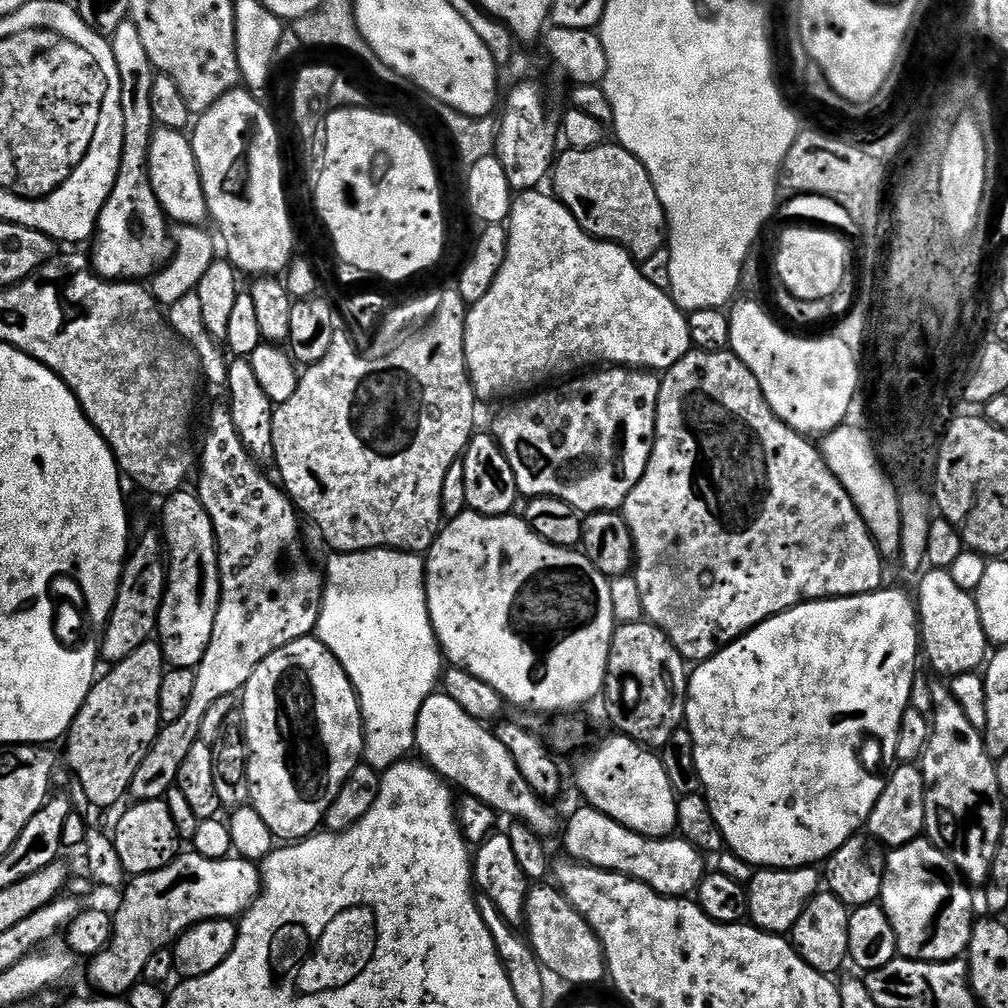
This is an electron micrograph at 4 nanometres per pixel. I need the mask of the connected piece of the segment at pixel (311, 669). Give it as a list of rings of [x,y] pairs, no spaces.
[[[315,635],[298,638],[282,646],[282,650],[274,650],[274,654],[270,654],[270,658],[263,660],[254,670],[254,674],[250,674],[250,682],[246,682],[242,693],[242,711],[244,713],[244,742],[248,746],[247,781],[251,808],[258,810],[262,822],[270,826],[273,837],[280,839],[281,836],[284,839],[281,841],[299,842],[313,835],[323,825],[326,810],[330,810],[330,802],[338,798],[338,790],[342,790],[346,778],[350,778],[350,770],[354,770],[361,764],[364,755],[364,719],[360,713],[356,691],[346,670],[342,670],[338,658],[334,658],[334,654],[330,654],[328,647],[321,640],[316,639]]]

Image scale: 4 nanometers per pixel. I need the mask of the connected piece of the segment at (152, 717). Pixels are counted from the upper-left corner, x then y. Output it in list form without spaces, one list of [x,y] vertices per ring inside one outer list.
[[[149,642],[138,646],[130,658],[120,664],[112,664],[109,672],[93,684],[86,702],[78,710],[74,722],[68,727],[68,768],[80,779],[84,796],[96,808],[112,808],[120,799],[128,796],[128,787],[134,782],[138,766],[142,766],[144,753],[154,746],[162,727],[160,721],[159,691],[166,671],[164,651],[159,643]]]

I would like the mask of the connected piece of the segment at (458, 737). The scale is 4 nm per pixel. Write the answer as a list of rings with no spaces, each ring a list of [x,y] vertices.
[[[437,690],[418,710],[416,723],[416,748],[421,752],[423,763],[443,776],[449,785],[465,788],[467,795],[486,802],[501,817],[512,816],[513,821],[530,826],[542,838],[557,835],[556,816],[549,805],[530,790],[530,782],[522,778],[522,770],[514,766],[510,750],[498,742],[495,731],[476,720],[454,698]]]

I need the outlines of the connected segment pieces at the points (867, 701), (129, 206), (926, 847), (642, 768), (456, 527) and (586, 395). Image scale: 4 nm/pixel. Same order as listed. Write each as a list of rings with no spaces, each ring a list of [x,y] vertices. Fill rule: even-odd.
[[[881,586],[876,592],[857,596],[810,600],[794,606],[782,614],[771,616],[732,644],[726,645],[718,654],[699,661],[691,669],[684,724],[690,730],[700,787],[714,814],[714,822],[718,822],[718,830],[722,830],[727,851],[732,851],[738,859],[753,864],[753,869],[810,868],[823,865],[851,836],[857,835],[867,825],[875,803],[883,794],[886,773],[890,766],[897,763],[895,736],[898,734],[898,726],[902,726],[902,714],[910,707],[910,690],[918,675],[916,655],[919,657],[922,652],[917,601],[913,597],[911,600],[900,588],[888,587]],[[864,736],[884,737],[877,748],[867,752],[864,749]]]
[[[132,19],[124,20],[122,26],[114,30],[110,43],[122,90],[120,101],[124,137],[118,178],[96,222],[90,267],[104,280],[140,282],[155,276],[171,260],[174,251],[174,236],[170,228],[168,232],[170,221],[154,194],[154,186],[150,186],[148,173],[150,142],[158,127],[154,110],[150,110],[150,89],[154,86],[154,78],[158,73],[150,62],[150,54],[146,54],[146,45],[143,44],[142,37],[138,34],[138,26],[134,26]]]
[[[917,838],[909,844],[893,847],[884,861],[884,881],[878,901],[890,918],[890,926],[896,931],[896,950],[905,960],[959,960],[968,951],[972,937],[972,892],[960,872],[942,850],[938,850],[927,838]]]
[[[611,734],[592,752],[589,760],[584,760],[576,768],[576,788],[585,796],[587,807],[597,808],[602,814],[614,818],[631,832],[649,836],[655,840],[671,837],[677,831],[676,819],[678,806],[676,791],[670,786],[670,778],[666,778],[666,766],[653,749],[646,748],[636,740],[623,734]]]
[[[465,511],[462,514],[451,517],[441,527],[439,536],[436,537],[435,542],[426,553],[426,571],[424,573],[424,585],[428,588],[428,609],[430,610],[430,618],[432,619],[432,625],[436,631],[436,641],[440,643],[440,650],[444,653],[447,663],[449,665],[464,668],[474,678],[478,678],[482,682],[486,682],[486,686],[490,686],[497,694],[500,695],[501,701],[507,702],[508,700],[512,704],[517,704],[520,708],[533,708],[536,712],[556,712],[552,714],[568,714],[571,708],[580,708],[583,704],[591,702],[595,696],[599,697],[604,690],[604,680],[608,677],[608,659],[610,658],[610,642],[612,641],[612,635],[616,629],[618,623],[618,617],[616,617],[616,604],[612,601],[612,588],[610,585],[609,577],[603,576],[598,570],[598,566],[594,566],[594,562],[583,551],[576,548],[563,548],[562,546],[554,546],[550,542],[546,542],[546,538],[539,536],[537,532],[531,528],[527,520],[521,518],[516,514],[509,514],[506,516],[483,516],[477,512]]]
[[[619,366],[593,372],[593,376],[581,375],[580,384],[564,384],[557,392],[537,391],[497,418],[494,435],[514,470],[516,491],[521,497],[558,498],[581,514],[615,512],[623,509],[630,490],[646,474],[656,442],[660,380],[652,377],[655,375],[651,371]]]

